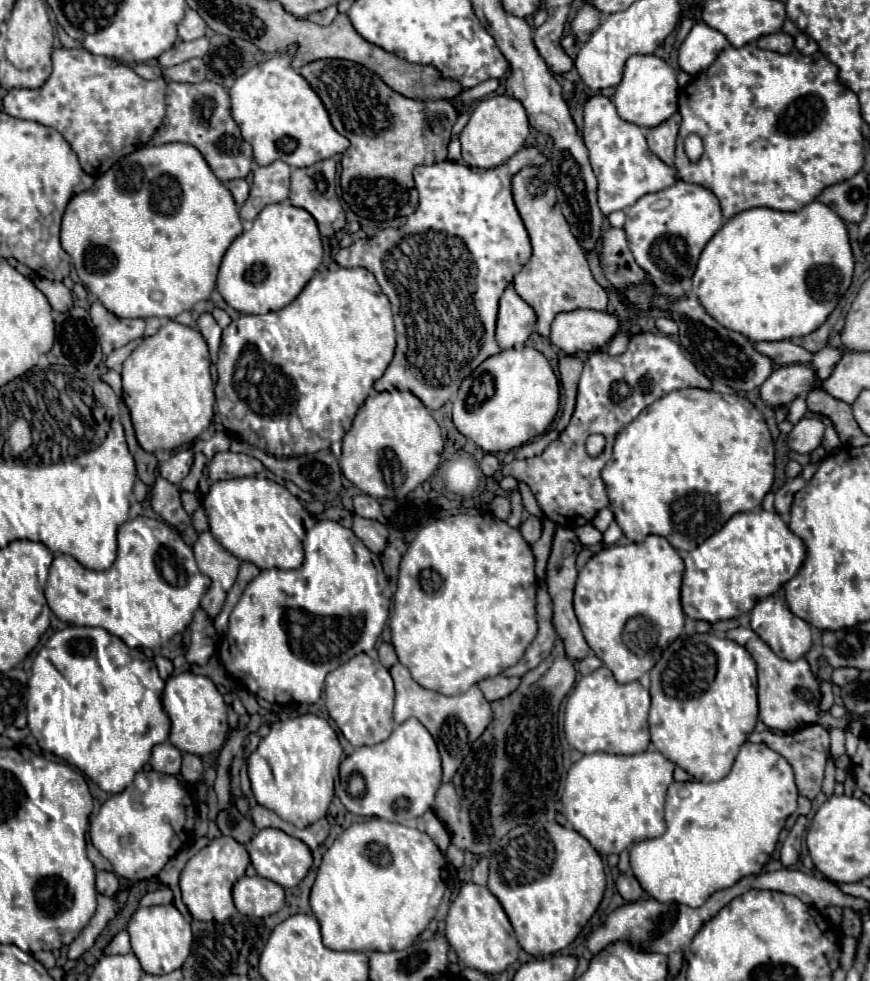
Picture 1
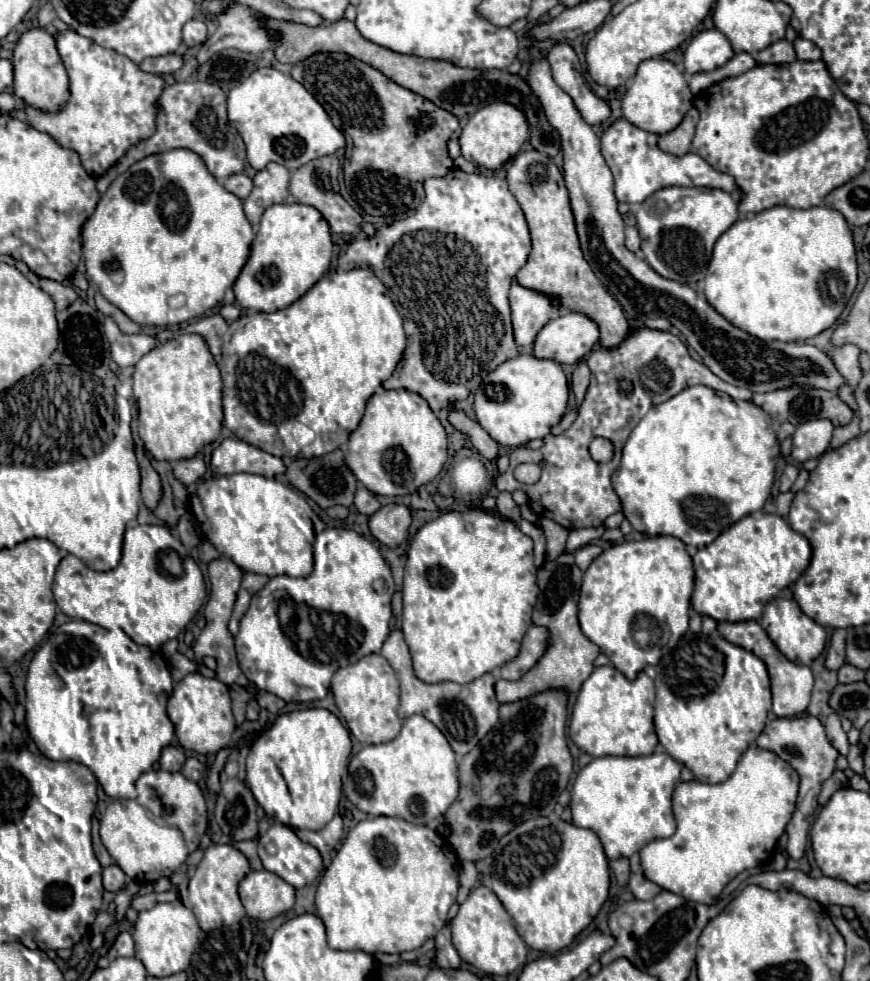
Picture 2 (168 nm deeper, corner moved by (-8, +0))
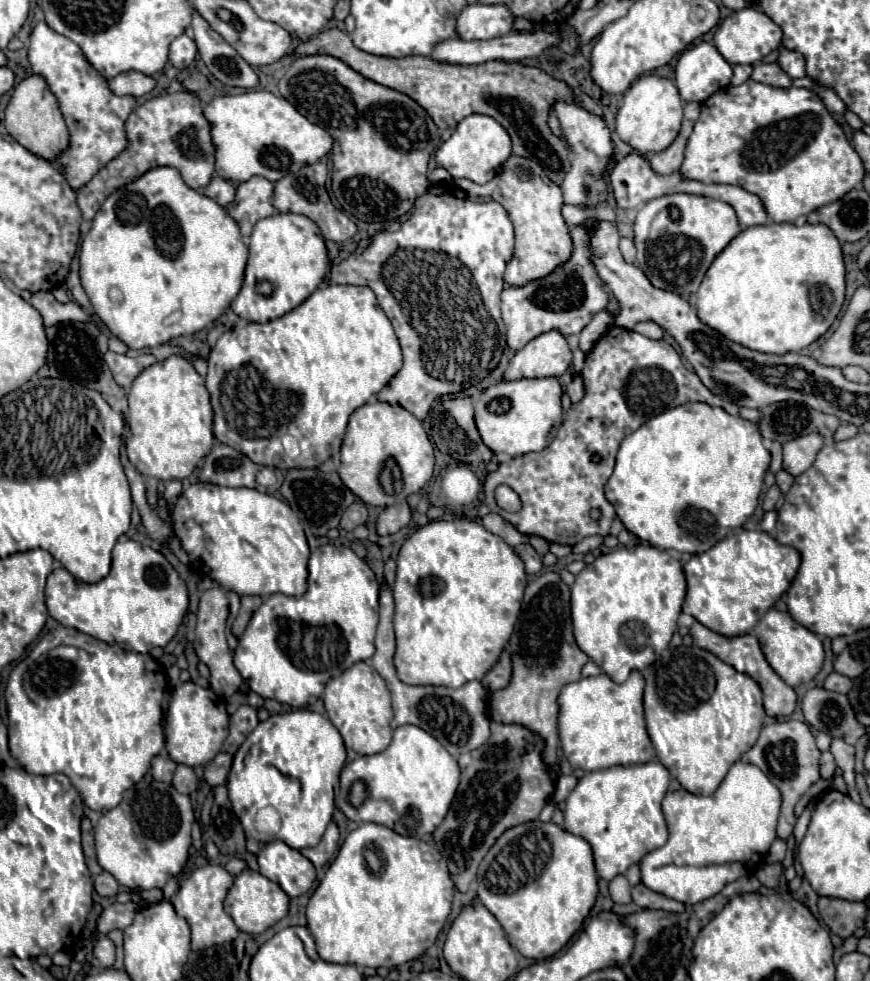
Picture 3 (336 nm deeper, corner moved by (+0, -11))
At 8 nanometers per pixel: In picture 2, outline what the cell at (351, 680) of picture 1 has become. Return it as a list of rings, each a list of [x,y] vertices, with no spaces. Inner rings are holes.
[[[365,655],[361,661],[339,669],[331,679],[331,691],[349,731],[361,743],[387,743],[401,731],[401,719],[397,717],[399,681],[385,657]]]

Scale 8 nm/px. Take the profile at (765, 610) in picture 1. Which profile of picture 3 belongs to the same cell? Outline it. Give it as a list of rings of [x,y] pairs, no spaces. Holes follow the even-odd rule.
[[[771,608],[759,622],[757,628],[753,628],[751,632],[753,636],[757,636],[757,640],[761,642],[761,650],[767,658],[767,662],[771,664],[771,668],[789,684],[789,686],[799,686],[799,684],[807,684],[815,678],[815,674],[821,670],[823,660],[825,660],[825,652],[823,652],[823,644],[817,638],[817,634],[809,632],[807,628],[803,628],[801,624],[797,624],[789,612],[779,612],[775,608]]]

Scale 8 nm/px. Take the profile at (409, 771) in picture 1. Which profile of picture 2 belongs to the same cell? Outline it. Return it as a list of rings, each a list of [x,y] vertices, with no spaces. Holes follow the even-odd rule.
[[[413,715],[403,721],[401,733],[387,743],[363,747],[349,763],[349,773],[365,769],[371,773],[373,791],[361,795],[355,789],[345,789],[347,799],[367,815],[399,817],[413,825],[429,825],[445,815],[445,809],[457,799],[459,777],[455,753],[445,735],[425,717]]]

